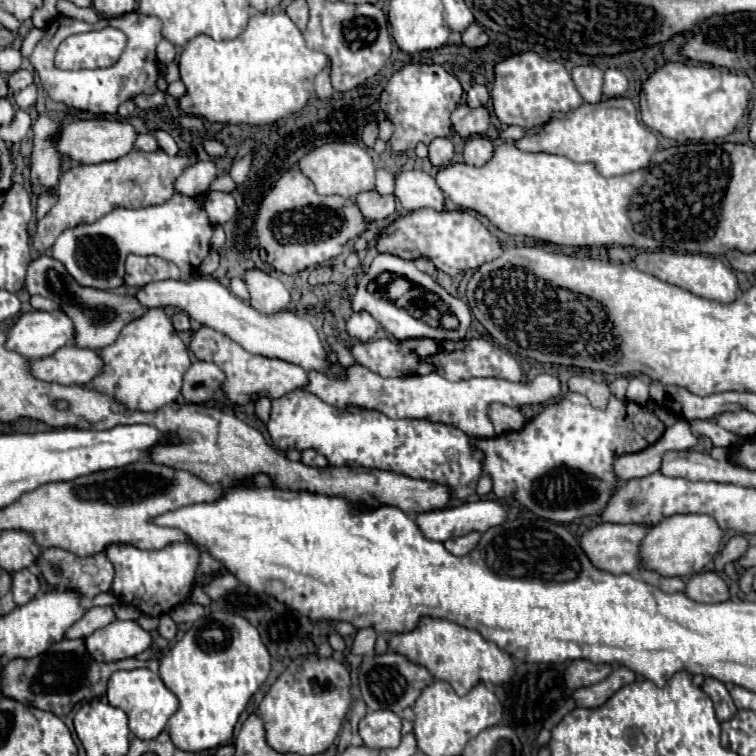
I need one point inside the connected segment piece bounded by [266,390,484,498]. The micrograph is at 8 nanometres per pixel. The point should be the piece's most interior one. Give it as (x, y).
(434, 451)

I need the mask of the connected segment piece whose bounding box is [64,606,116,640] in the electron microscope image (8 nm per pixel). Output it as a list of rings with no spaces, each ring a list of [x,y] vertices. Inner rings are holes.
[[[106,606],[106,608],[90,608],[76,624],[72,624],[72,626],[66,630],[64,638],[68,638],[68,640],[86,638],[86,636],[90,636],[94,630],[104,628],[106,624],[110,624],[110,622],[114,622],[114,620],[116,620],[116,618],[114,618],[114,612],[112,612],[110,606]]]

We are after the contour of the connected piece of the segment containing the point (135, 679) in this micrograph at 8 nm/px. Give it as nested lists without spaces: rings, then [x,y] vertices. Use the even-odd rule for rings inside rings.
[[[148,668],[114,672],[108,682],[108,702],[126,712],[130,730],[140,740],[152,740],[158,736],[164,730],[168,718],[178,710],[178,698],[164,686],[162,678]]]

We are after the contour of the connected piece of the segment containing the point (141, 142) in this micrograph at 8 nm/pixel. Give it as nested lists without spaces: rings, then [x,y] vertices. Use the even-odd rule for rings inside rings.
[[[138,134],[134,146],[136,146],[138,150],[148,150],[148,152],[154,152],[154,150],[160,148],[158,142],[156,142],[156,138],[154,138],[152,134]]]

